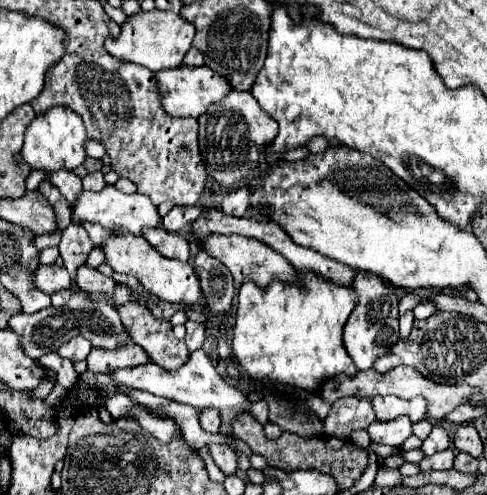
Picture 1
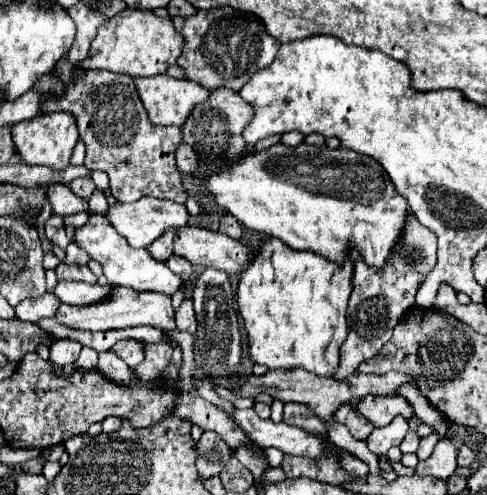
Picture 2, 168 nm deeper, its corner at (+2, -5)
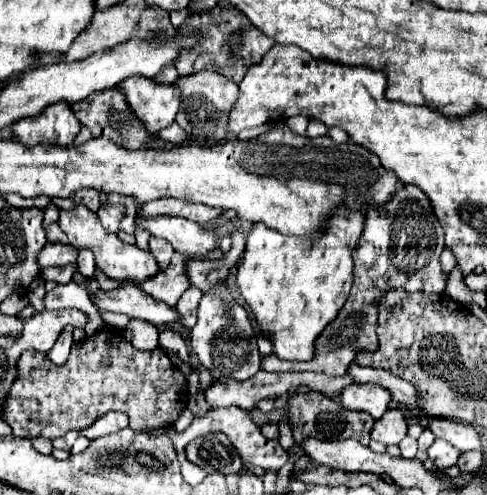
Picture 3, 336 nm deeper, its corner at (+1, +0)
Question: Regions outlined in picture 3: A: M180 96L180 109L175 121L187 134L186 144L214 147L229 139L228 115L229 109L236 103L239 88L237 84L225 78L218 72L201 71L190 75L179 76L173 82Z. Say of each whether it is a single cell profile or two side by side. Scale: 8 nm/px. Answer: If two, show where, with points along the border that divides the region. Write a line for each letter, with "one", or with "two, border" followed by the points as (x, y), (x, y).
A: one

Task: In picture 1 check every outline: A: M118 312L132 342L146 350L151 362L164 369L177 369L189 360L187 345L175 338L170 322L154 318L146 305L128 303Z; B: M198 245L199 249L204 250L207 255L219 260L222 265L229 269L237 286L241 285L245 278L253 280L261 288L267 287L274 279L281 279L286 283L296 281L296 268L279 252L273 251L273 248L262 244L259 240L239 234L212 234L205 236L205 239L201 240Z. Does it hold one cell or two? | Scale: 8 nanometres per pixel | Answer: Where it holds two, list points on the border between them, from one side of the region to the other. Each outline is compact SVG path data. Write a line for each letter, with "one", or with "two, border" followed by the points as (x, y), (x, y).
A: one
B: one

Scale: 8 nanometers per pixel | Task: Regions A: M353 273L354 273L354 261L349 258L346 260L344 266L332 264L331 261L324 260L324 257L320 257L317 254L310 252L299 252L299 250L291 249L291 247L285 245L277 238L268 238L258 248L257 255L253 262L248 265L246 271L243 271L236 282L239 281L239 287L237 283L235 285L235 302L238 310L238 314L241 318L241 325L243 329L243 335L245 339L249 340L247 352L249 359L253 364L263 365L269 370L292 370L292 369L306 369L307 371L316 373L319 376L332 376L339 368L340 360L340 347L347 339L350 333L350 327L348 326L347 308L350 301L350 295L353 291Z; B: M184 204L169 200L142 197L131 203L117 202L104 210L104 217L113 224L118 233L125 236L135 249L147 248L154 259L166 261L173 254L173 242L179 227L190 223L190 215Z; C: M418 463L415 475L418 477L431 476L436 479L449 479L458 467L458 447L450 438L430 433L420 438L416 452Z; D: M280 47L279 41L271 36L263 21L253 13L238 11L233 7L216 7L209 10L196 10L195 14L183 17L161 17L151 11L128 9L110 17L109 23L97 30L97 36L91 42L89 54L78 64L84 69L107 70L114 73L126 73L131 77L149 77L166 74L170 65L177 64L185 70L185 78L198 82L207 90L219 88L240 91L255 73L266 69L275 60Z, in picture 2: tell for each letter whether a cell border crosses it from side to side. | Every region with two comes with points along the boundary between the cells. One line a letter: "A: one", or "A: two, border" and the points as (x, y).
A: one
B: two, border (177, 228), (170, 226), (146, 247)
C: two, border (442, 436), (430, 455), (426, 459), (418, 460)
D: two, border (173, 18), (174, 28), (184, 39), (182, 50), (177, 57), (176, 63)

